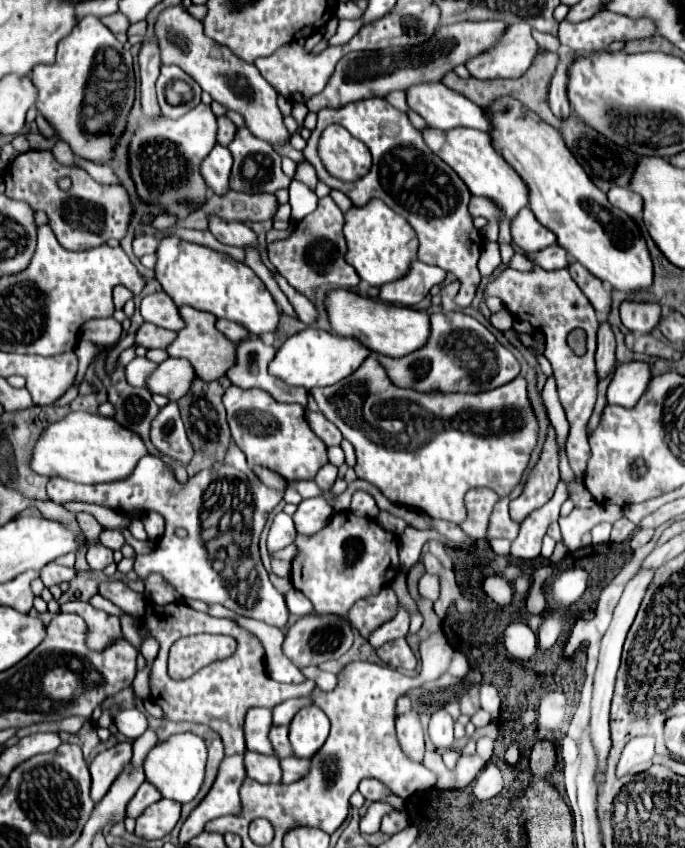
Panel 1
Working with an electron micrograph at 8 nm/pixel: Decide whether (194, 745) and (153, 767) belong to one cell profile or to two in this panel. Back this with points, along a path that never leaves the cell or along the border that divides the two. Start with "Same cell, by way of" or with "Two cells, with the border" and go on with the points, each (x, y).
Same cell, by way of (171, 749)

